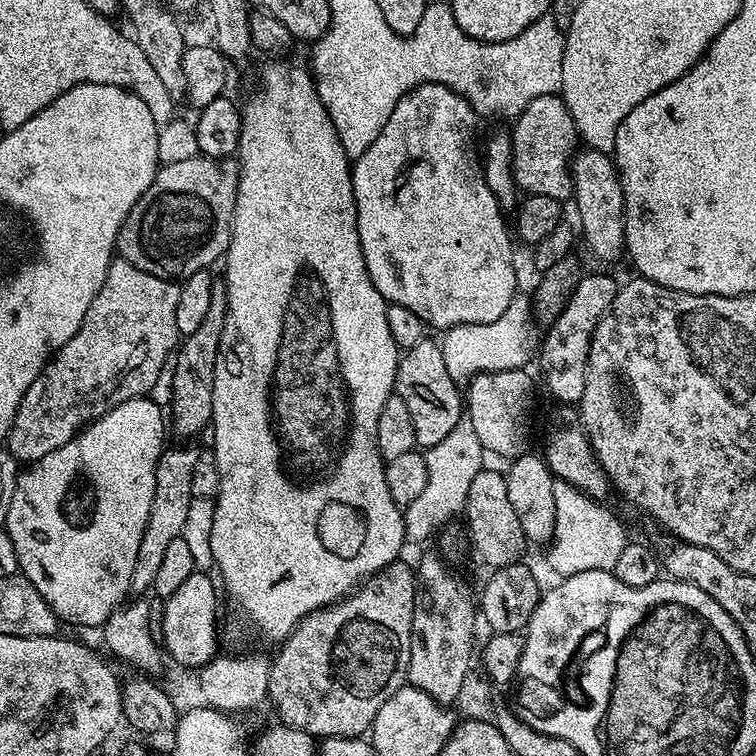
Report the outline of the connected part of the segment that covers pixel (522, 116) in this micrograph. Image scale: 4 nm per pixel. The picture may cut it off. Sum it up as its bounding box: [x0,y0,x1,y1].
[511,94,578,201]

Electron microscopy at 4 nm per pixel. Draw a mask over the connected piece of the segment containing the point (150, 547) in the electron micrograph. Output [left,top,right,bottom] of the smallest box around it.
[131,447,198,594]

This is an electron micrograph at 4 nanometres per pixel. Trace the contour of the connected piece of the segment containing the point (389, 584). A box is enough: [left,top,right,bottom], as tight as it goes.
[268,562,416,738]

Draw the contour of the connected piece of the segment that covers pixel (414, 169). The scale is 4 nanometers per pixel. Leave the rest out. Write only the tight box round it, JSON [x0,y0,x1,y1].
[352,84,518,330]

